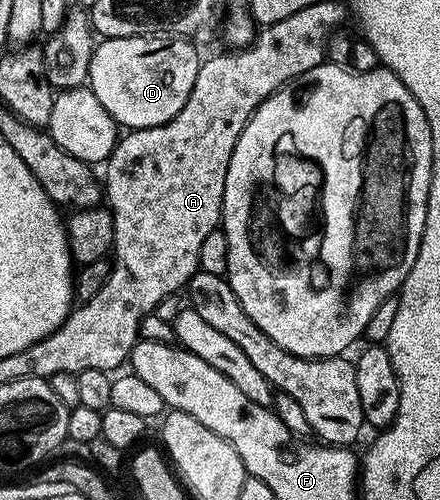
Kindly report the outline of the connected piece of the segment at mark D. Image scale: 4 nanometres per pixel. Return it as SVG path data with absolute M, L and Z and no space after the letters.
M168 35L102 40L90 59L88 88L118 126L126 130L159 127L179 115L195 87L195 75L202 62L202 58L197 57L197 49L194 42L184 37Z

